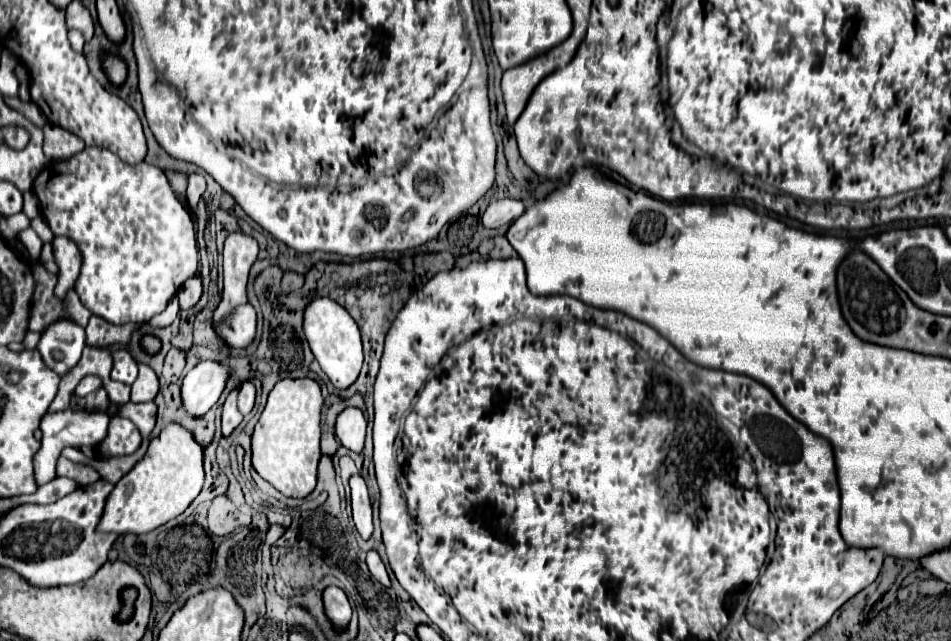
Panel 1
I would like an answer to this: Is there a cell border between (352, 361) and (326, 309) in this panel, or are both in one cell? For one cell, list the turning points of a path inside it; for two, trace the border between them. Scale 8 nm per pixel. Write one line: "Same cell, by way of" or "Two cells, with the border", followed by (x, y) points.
Same cell, by way of (335, 335)

